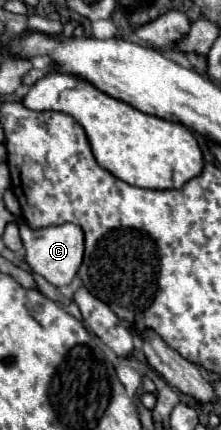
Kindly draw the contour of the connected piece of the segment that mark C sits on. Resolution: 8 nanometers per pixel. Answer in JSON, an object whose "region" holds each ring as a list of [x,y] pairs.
{"region":[[[23,219],[19,223],[19,231],[21,231],[21,239],[23,239],[23,245],[25,245],[25,251],[27,251],[25,259],[27,259],[29,267],[35,273],[43,275],[55,287],[69,285],[73,281],[73,277],[77,275],[79,265],[83,261],[83,231],[77,225],[73,225],[73,223],[33,229]]]}

